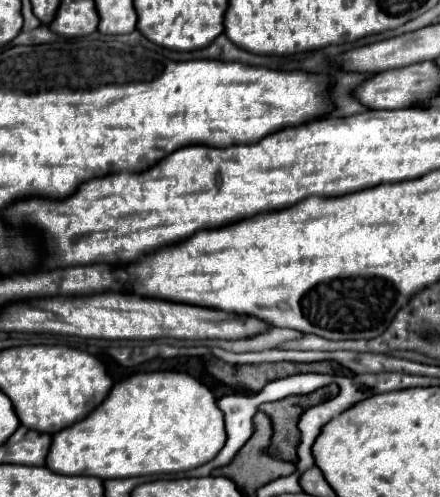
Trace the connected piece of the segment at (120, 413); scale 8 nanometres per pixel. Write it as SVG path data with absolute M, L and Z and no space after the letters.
M153 371L135 373L117 381L101 405L97 405L85 421L61 429L51 439L51 449L47 453L45 465L61 475L93 475L99 479L117 477L139 477L155 473L179 473L195 469L207 463L219 449L227 433L223 433L223 413L215 409L213 393L187 373L175 371Z

